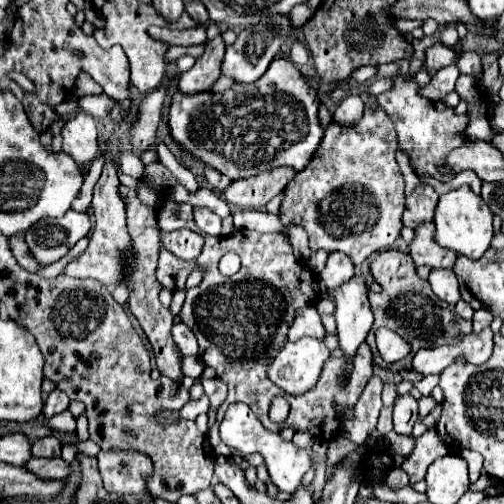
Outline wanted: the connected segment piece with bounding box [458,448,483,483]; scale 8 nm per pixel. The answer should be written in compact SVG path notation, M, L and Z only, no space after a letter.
M459 448L458 453L468 463L470 483L474 483L481 476L483 457L480 453L465 448Z

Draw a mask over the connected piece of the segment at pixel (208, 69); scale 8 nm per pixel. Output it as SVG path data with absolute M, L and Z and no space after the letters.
M218 35L216 39L206 43L206 51L202 57L196 59L196 65L190 71L180 75L180 79L178 79L180 93L196 95L196 93L212 91L212 85L220 77L222 59L224 59L224 41Z

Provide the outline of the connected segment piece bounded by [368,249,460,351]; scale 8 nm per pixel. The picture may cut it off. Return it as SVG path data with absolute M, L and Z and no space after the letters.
M388 249L382 251L370 265L372 275L376 279L376 283L382 285L380 293L370 293L370 305L372 305L372 313L374 313L374 325L368 333L368 345L372 347L372 351L376 351L376 341L374 341L374 333L378 327L388 327L396 333L400 333L406 341L410 341L410 345L450 345L456 343L456 339L460 337L460 325L456 321L456 315L452 313L452 309L440 301L428 281L420 279L416 275L416 265L412 261L412 257L408 253L402 253L398 249Z

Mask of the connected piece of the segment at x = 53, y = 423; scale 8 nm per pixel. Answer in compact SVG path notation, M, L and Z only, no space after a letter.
M64 411L50 419L44 417L43 424L51 429L62 429L62 431L72 431L74 429L74 417Z

